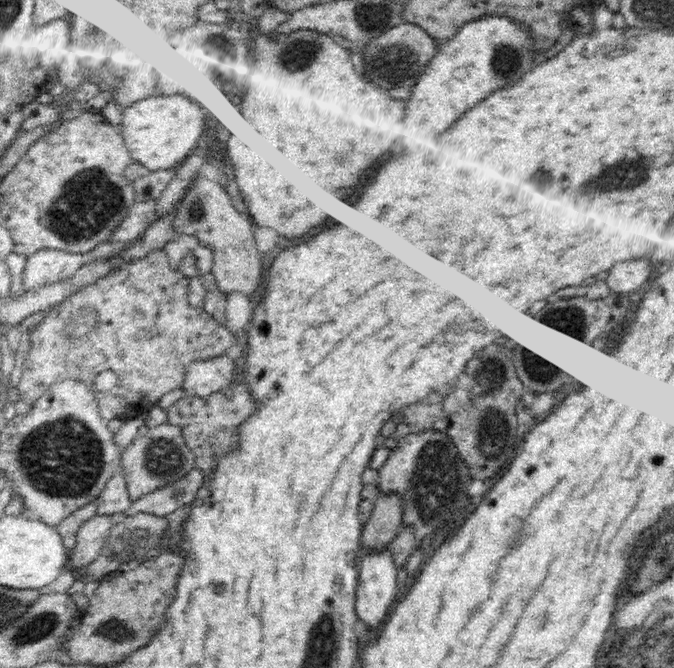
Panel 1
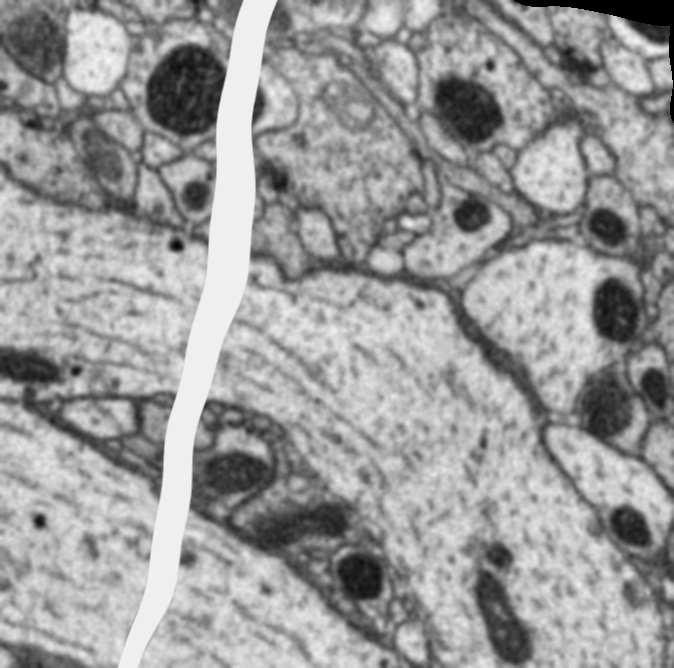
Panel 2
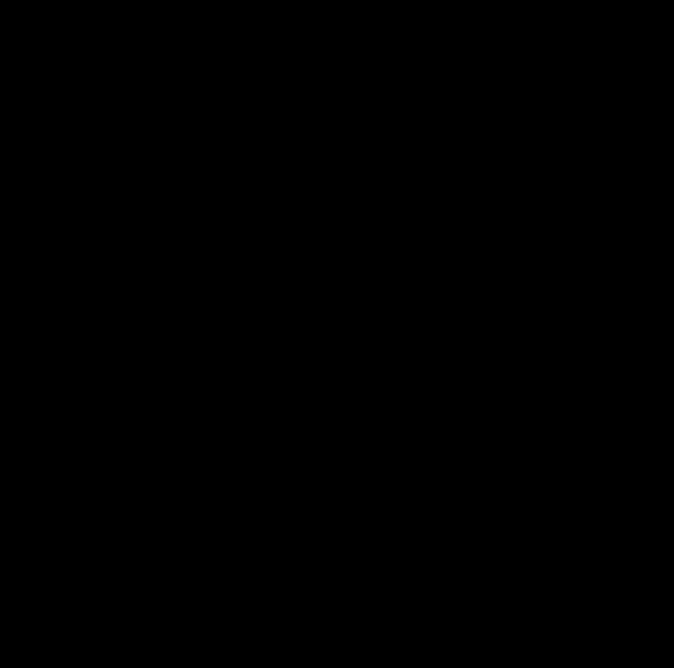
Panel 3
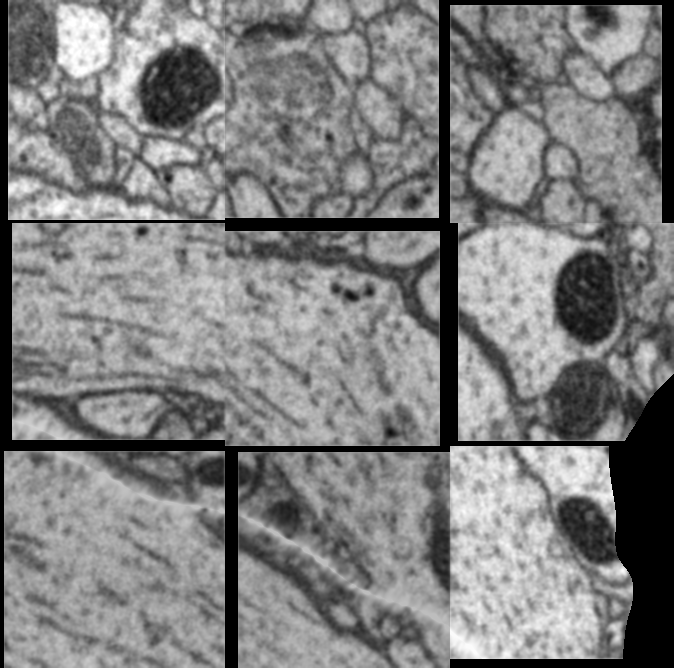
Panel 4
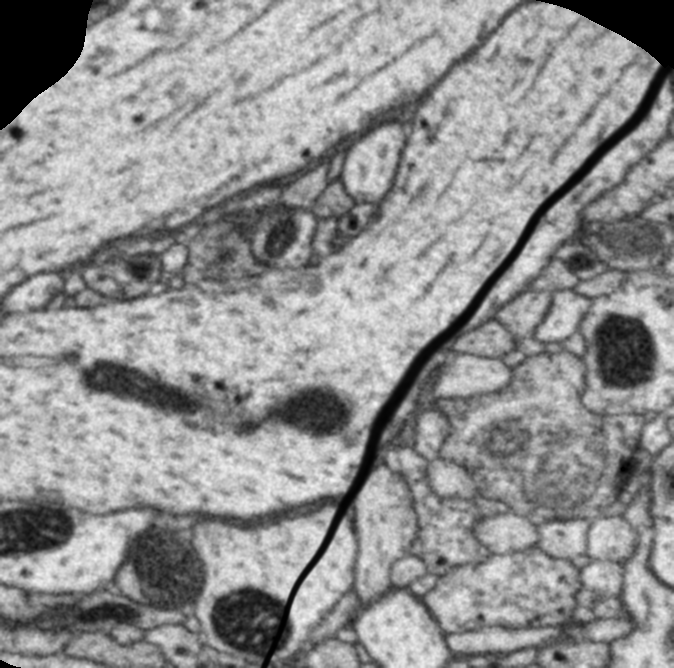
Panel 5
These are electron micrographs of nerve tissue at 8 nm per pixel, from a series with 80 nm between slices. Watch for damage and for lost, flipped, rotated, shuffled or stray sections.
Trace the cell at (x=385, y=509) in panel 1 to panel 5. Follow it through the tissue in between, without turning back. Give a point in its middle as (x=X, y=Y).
(x=332, y=201)

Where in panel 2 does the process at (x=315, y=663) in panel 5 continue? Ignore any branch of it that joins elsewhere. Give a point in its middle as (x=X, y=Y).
(x=612, y=225)

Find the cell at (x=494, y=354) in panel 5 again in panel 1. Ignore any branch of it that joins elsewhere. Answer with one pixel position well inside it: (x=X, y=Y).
(x=210, y=426)

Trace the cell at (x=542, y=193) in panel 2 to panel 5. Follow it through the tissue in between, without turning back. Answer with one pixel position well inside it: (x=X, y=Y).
(x=401, y=636)

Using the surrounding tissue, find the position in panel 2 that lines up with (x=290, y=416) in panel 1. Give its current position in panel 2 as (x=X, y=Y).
(x=277, y=326)

